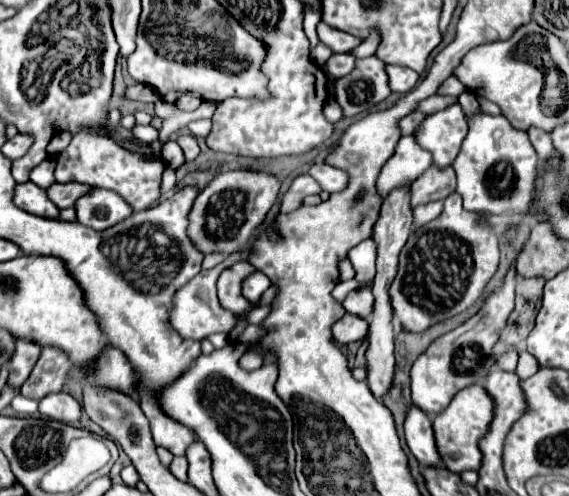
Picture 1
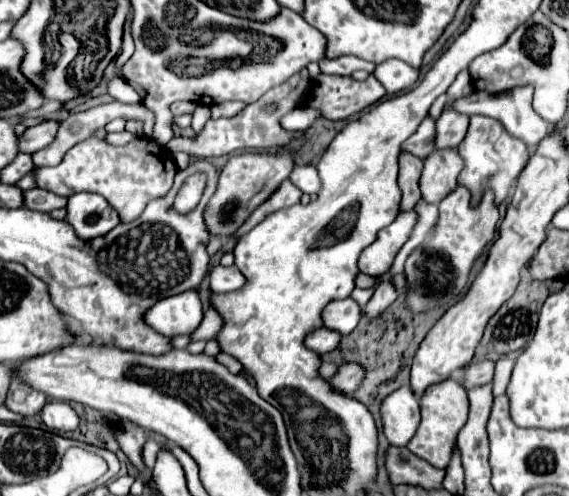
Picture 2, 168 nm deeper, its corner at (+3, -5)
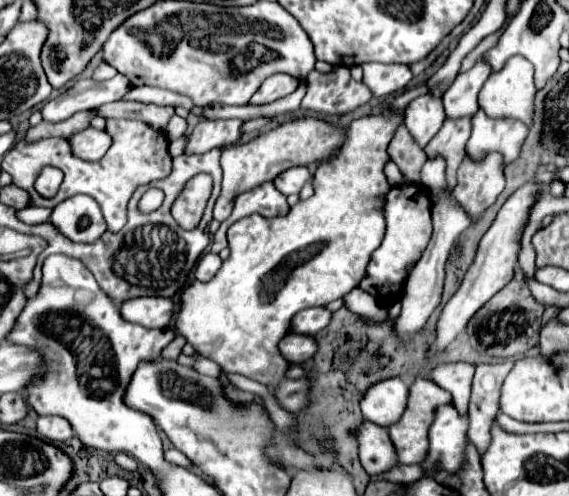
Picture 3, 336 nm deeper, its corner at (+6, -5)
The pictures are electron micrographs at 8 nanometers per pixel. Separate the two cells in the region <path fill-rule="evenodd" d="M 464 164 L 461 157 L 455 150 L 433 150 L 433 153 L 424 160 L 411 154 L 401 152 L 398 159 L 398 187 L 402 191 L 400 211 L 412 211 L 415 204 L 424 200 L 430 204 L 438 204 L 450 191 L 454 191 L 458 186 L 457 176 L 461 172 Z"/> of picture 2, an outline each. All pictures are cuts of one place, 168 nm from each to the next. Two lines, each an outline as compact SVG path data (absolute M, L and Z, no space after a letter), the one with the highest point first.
M433 150L424 159L424 166L419 178L421 200L430 204L438 204L450 191L458 186L457 176L464 164L455 150Z
M401 152L398 159L398 187L402 191L400 211L412 211L421 200L419 178L424 160Z

